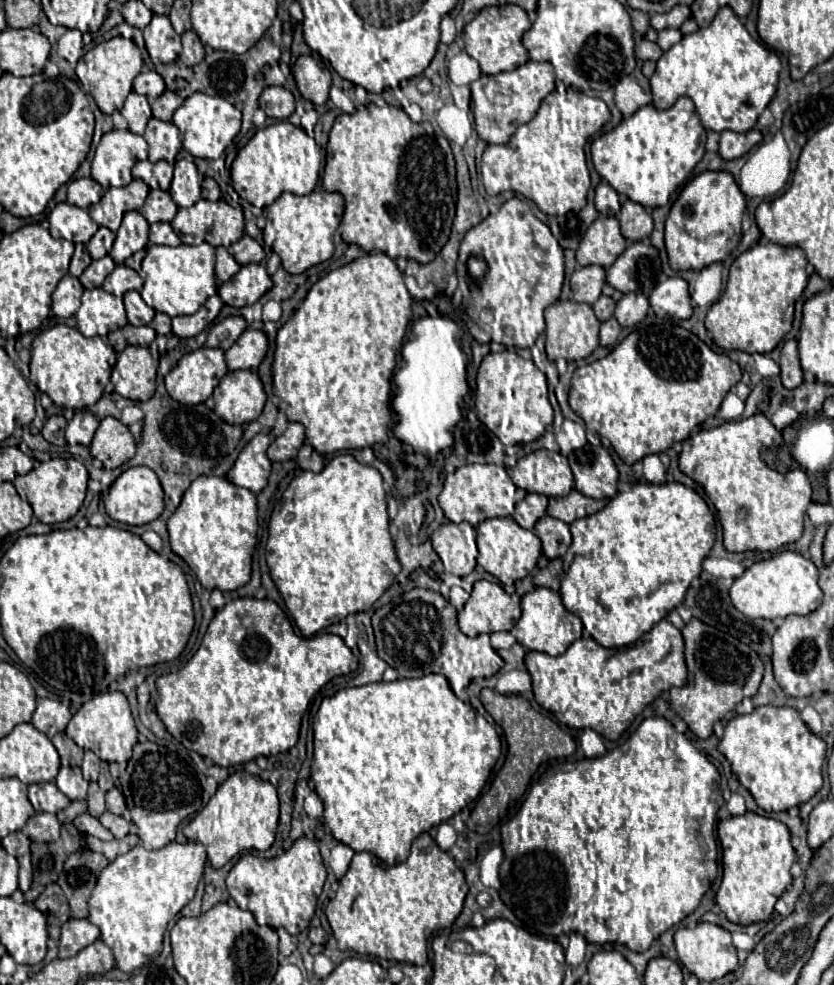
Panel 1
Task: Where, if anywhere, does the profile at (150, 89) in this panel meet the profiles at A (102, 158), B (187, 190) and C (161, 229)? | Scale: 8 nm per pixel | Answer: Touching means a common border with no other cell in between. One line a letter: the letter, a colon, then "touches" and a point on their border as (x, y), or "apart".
A: apart
B: apart
C: apart

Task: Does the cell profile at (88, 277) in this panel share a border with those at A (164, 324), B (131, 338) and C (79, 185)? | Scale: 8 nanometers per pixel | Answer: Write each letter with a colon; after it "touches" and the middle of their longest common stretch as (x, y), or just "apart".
A: apart
B: apart
C: apart

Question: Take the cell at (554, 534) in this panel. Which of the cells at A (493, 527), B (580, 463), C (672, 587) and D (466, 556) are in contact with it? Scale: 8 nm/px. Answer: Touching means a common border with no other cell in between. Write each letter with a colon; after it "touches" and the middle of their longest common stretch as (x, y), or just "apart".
A: touches (539, 539)
B: apart
C: touches (571, 540)
D: apart

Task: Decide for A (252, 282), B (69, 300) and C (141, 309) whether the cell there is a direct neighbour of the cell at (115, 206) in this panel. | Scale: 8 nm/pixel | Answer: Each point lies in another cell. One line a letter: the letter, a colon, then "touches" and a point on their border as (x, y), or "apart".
A: apart
B: apart
C: apart

